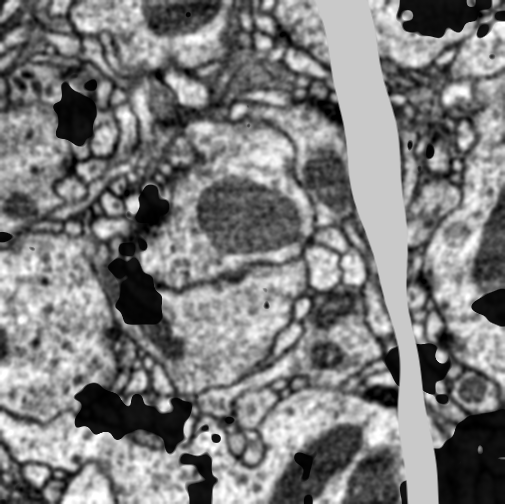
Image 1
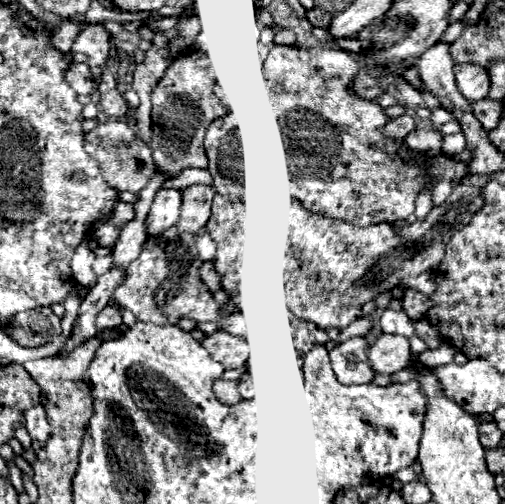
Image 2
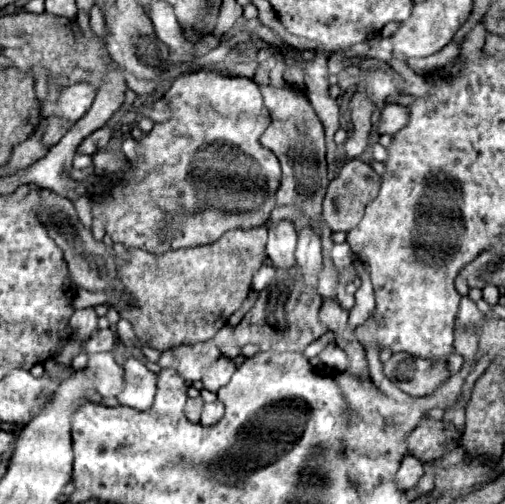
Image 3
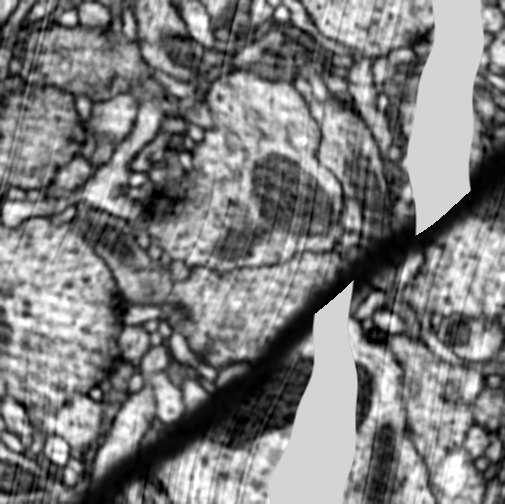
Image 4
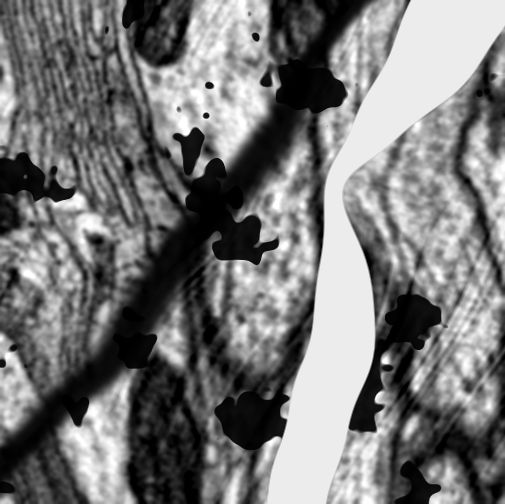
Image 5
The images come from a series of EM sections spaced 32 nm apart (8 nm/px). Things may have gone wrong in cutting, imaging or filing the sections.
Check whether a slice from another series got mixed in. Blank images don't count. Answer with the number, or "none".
5

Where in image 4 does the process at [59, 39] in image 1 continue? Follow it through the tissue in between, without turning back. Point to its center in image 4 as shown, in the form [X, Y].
[92, 14]

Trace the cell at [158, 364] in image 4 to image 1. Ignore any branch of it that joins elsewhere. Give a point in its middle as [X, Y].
[139, 381]

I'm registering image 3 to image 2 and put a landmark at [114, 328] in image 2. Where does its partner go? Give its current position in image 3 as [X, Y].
[324, 363]

